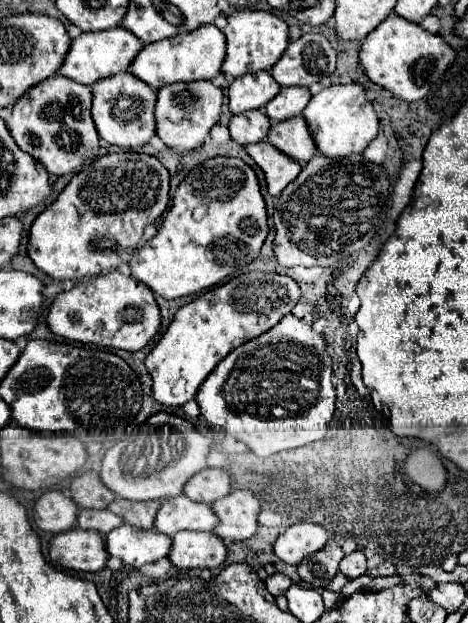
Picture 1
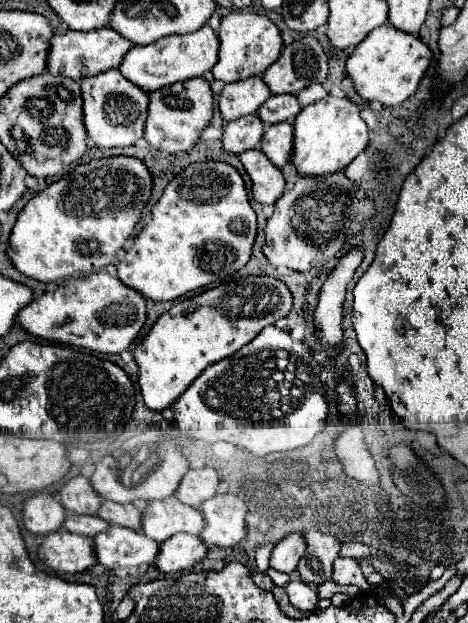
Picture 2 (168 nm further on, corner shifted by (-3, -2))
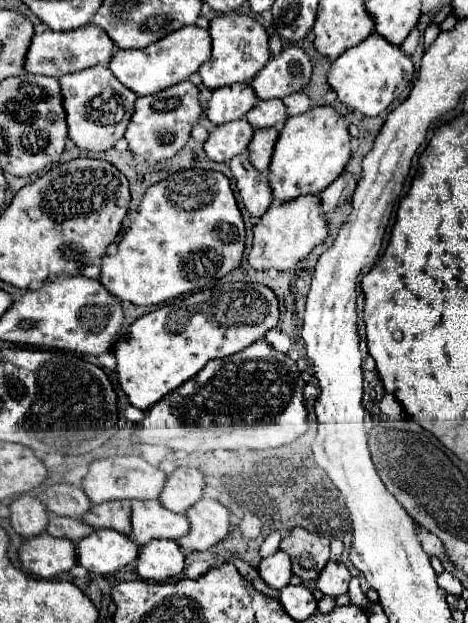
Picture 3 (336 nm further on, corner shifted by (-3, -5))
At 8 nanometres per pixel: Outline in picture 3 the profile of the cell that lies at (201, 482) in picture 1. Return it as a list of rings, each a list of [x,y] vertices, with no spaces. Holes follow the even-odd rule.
[[[176,468],[168,474],[168,480],[160,492],[160,504],[176,514],[186,514],[186,510],[202,498],[202,488],[206,480],[196,468]]]

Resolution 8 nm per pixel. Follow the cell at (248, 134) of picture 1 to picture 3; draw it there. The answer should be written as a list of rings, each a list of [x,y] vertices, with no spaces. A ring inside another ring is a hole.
[[[246,118],[214,126],[208,140],[204,142],[204,152],[214,162],[228,162],[238,154],[244,154],[248,142],[252,140],[254,128]]]

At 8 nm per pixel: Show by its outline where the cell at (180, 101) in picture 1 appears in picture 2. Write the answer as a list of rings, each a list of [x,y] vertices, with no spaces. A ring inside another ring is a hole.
[[[204,77],[174,83],[150,93],[150,107],[144,137],[152,147],[166,153],[188,151],[200,141],[200,133],[210,125],[214,115],[214,93]]]

